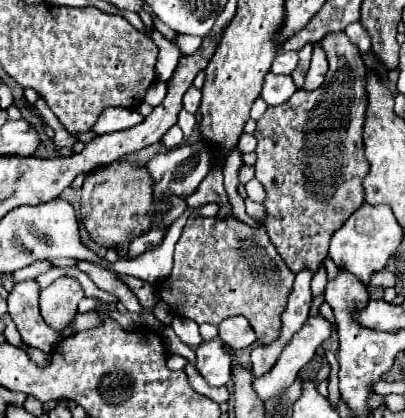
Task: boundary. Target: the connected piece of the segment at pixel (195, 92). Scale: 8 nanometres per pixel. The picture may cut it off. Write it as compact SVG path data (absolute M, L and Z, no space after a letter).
M190 86L186 90L186 96L184 96L184 110L196 114L198 106L200 106L200 90L196 86Z

